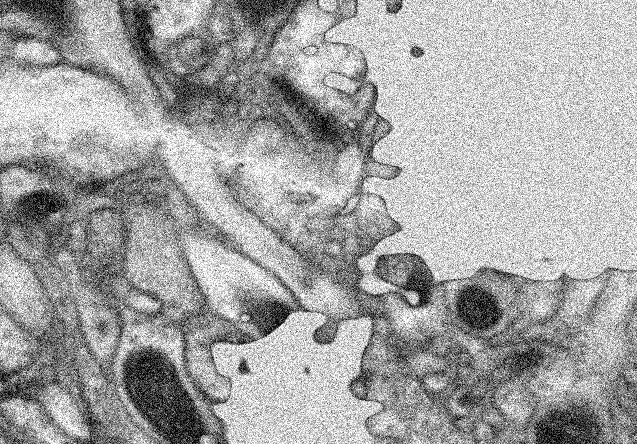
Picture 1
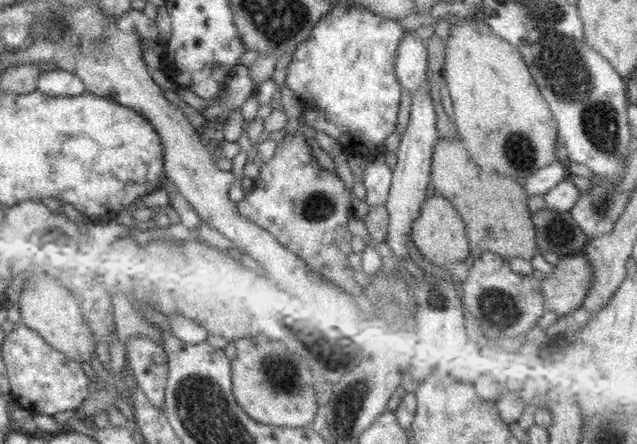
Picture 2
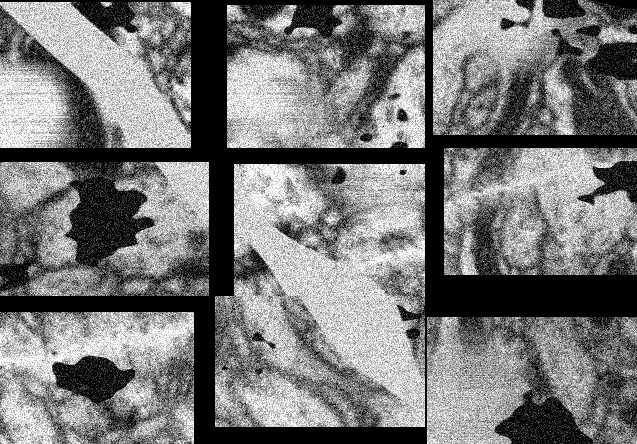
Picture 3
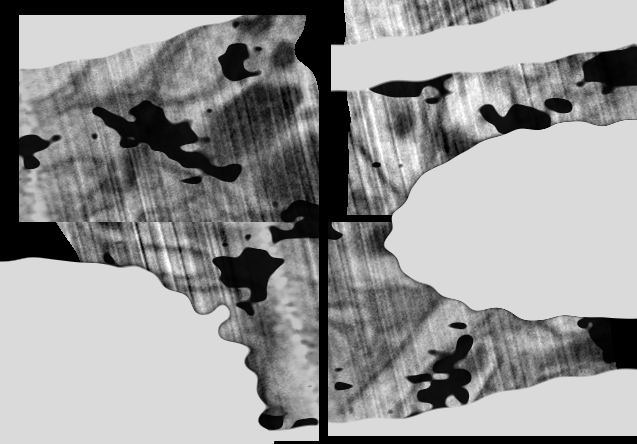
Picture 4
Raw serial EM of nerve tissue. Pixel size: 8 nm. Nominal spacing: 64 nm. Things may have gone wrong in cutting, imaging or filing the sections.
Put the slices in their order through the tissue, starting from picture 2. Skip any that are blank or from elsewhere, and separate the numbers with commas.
2, 1, 4, 3

